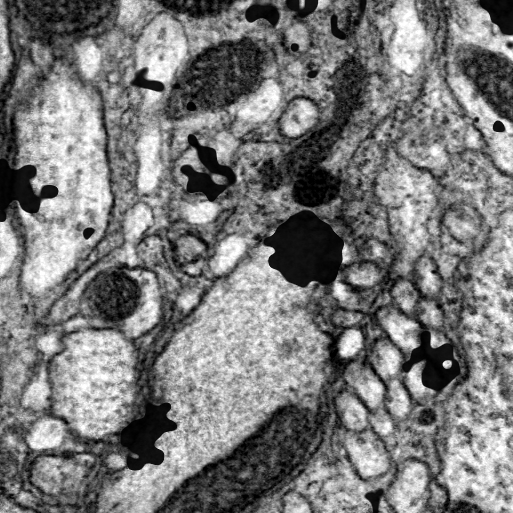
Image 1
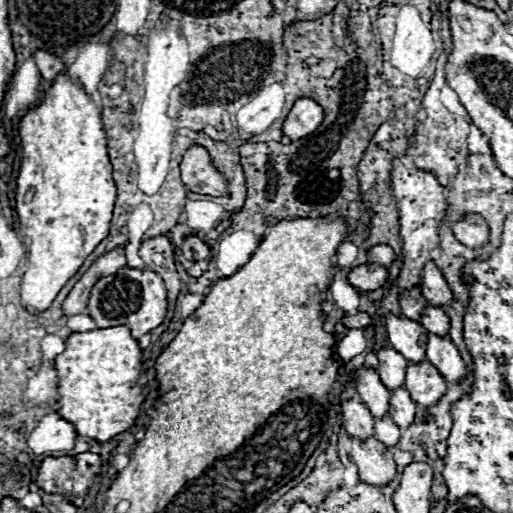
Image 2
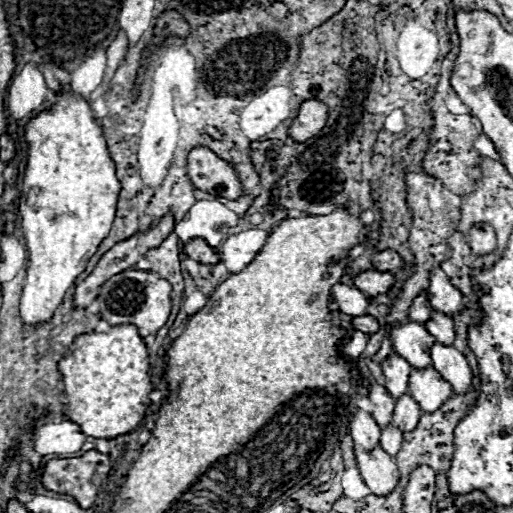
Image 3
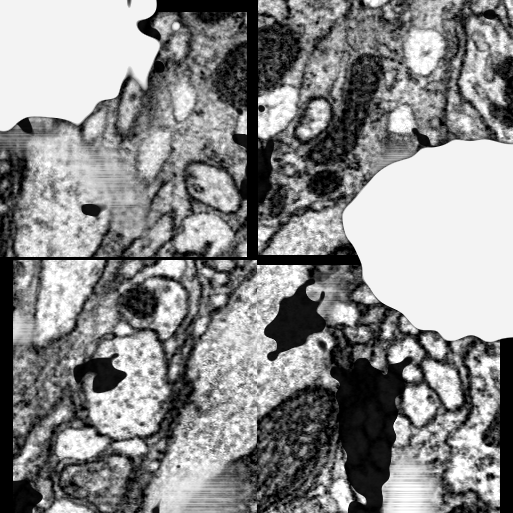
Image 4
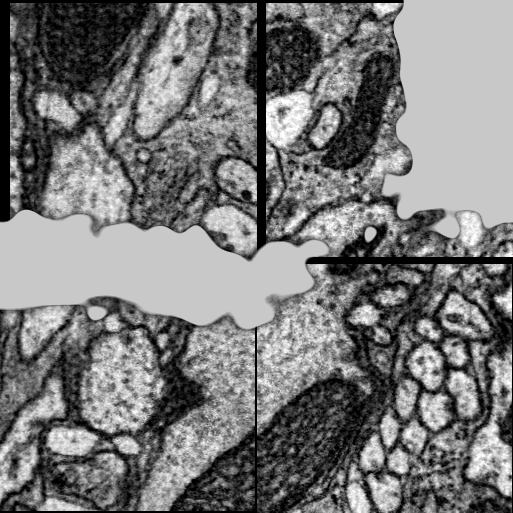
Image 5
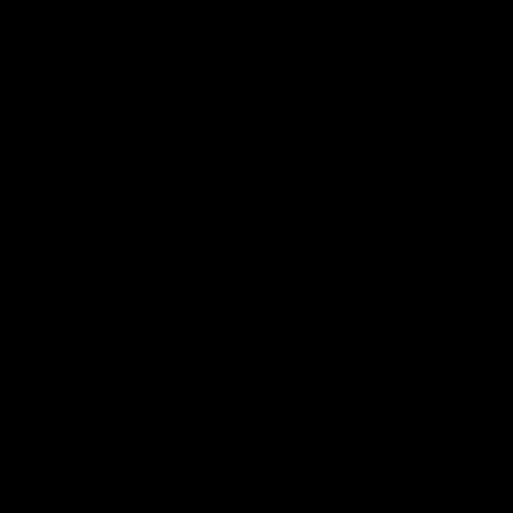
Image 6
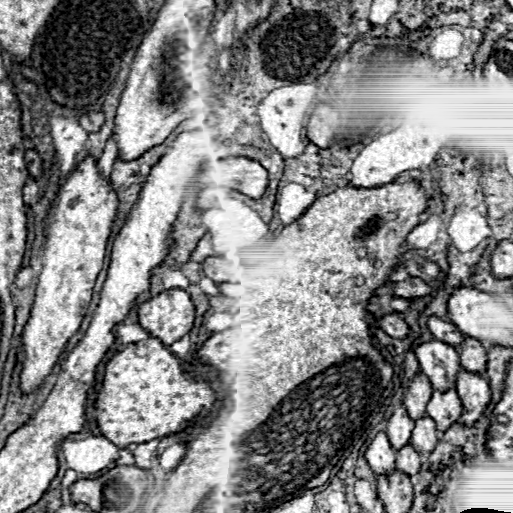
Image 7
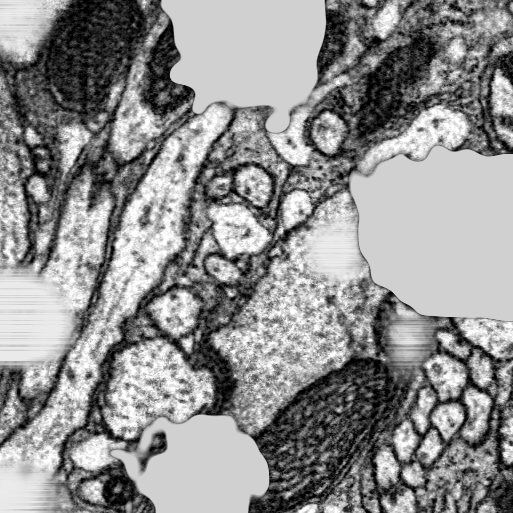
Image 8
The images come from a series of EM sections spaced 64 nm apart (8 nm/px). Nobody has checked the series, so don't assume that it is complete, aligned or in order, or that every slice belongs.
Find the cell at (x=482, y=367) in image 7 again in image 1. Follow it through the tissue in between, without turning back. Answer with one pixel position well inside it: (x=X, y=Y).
(x=428, y=312)

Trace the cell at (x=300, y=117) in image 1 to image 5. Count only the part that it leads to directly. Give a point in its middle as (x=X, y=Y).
(x=327, y=127)

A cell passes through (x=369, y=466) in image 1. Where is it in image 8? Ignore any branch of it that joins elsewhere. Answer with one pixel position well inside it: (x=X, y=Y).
(x=402, y=506)

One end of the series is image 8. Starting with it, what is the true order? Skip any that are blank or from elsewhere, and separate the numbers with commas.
8, 7, 5, 4, 3, 2, 1

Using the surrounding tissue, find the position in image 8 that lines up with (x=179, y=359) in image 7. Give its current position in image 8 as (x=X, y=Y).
(x=179, y=353)

